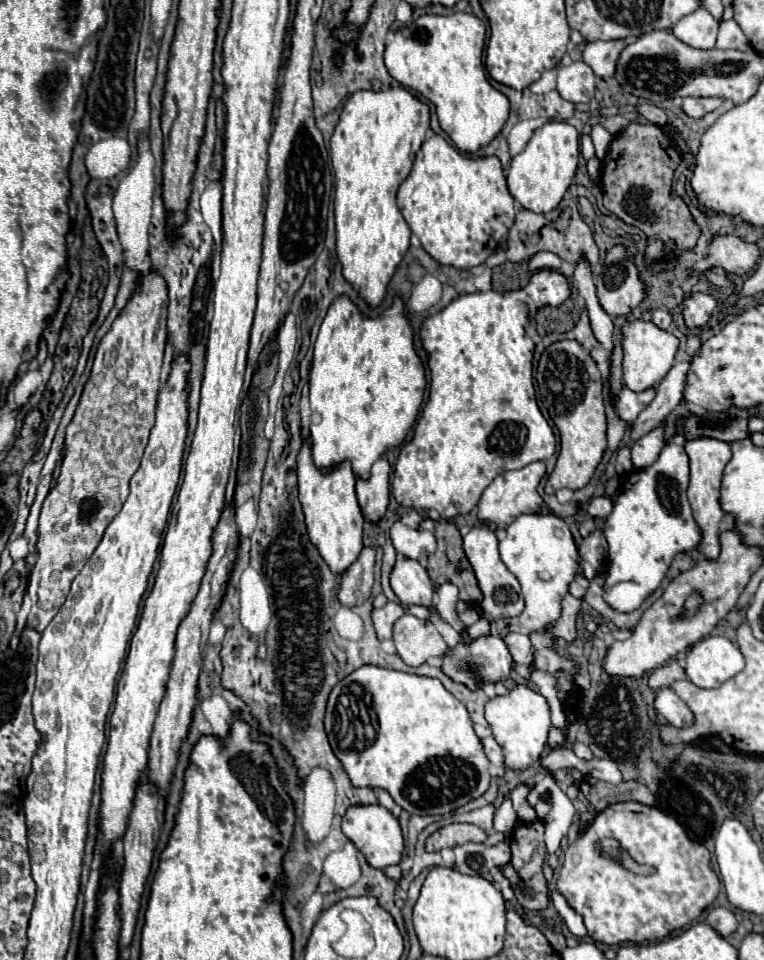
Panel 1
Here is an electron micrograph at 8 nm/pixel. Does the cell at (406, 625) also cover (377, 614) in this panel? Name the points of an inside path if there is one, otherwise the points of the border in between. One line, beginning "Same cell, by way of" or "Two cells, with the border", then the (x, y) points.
Two cells, with the border (391, 642), (393, 640), (394, 623), (396, 623), (396, 621), (398, 621), (398, 619), (400, 619), (402, 615), (405, 615), (406, 611)

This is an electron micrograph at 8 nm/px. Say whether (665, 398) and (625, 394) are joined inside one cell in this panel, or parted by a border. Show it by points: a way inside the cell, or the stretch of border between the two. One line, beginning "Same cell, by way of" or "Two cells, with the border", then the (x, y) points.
Two cells, with the border (630, 427), (635, 423), (635, 420), (638, 418), (638, 415), (640, 415), (640, 413), (654, 400), (655, 388)

